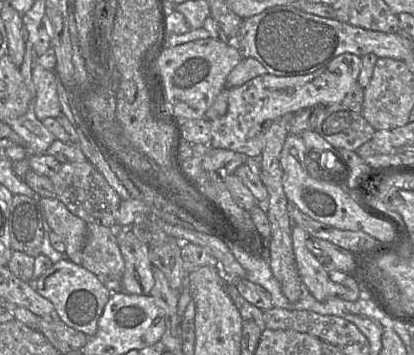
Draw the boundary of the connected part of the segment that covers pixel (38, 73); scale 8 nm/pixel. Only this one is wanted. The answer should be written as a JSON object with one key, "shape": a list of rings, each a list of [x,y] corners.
{"shape":[[[35,63],[32,69],[32,80],[36,90],[36,117],[40,121],[49,117],[57,118],[62,113],[57,95],[55,71]]]}

